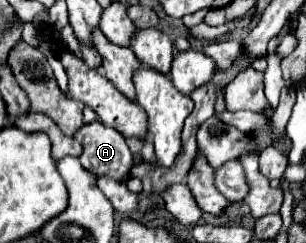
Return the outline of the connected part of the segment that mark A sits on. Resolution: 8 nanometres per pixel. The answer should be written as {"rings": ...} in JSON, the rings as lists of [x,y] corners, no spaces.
{"rings":[[[96,119],[78,129],[74,139],[84,147],[80,161],[86,169],[92,169],[92,173],[100,177],[112,177],[120,183],[128,179],[134,159],[122,133]]]}

